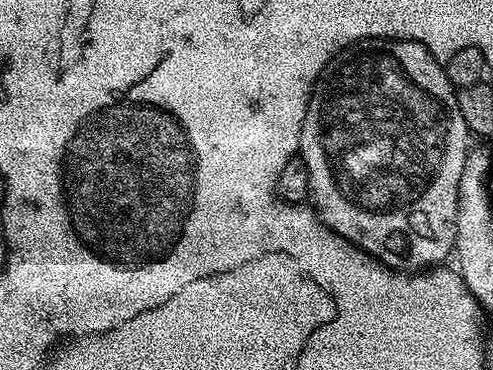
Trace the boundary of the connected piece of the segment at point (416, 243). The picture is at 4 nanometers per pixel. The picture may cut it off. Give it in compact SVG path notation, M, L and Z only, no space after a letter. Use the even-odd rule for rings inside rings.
M370 38L362 42L357 42L354 46L347 46L345 50L335 54L333 58L324 67L320 73L320 79L317 80L316 86L312 89L312 99L308 101L308 111L306 112L306 120L302 124L302 132L300 133L300 149L299 157L306 160L306 172L310 172L310 202L317 214L320 215L320 221L325 222L335 234L342 236L346 240L350 240L354 245L359 246L372 258L376 258L379 262L383 262L385 266L390 266L394 270L403 270L405 272L416 272L421 268L432 268L437 264L445 261L444 257L453 253L456 245L456 213L458 212L458 184L462 180L462 168L468 159L470 149L470 135L466 120L462 120L462 112L458 108L458 100L456 99L456 87L450 84L450 80L446 76L444 67L433 54L422 44L411 42L410 40L398 40L397 38Z

